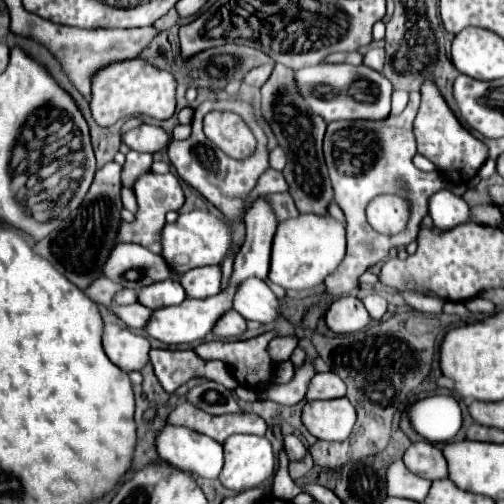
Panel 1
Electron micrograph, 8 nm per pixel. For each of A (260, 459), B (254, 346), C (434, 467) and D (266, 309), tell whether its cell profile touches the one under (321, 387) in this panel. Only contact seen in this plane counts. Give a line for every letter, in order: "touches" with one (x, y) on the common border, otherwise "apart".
A: apart
B: apart
C: apart
D: apart

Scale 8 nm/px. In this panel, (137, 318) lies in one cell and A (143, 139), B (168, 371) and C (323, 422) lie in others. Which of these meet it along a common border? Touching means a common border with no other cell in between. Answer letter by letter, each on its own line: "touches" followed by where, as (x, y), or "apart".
A: apart
B: apart
C: apart

